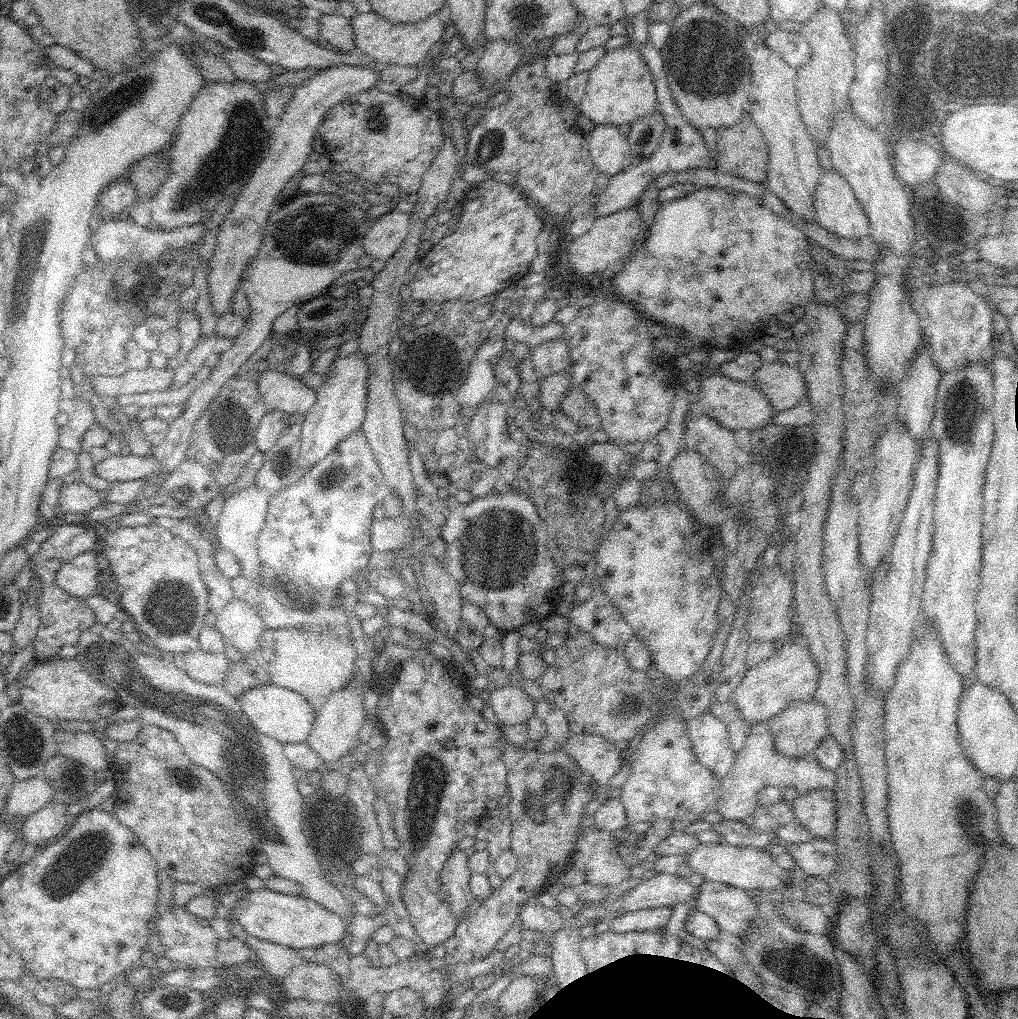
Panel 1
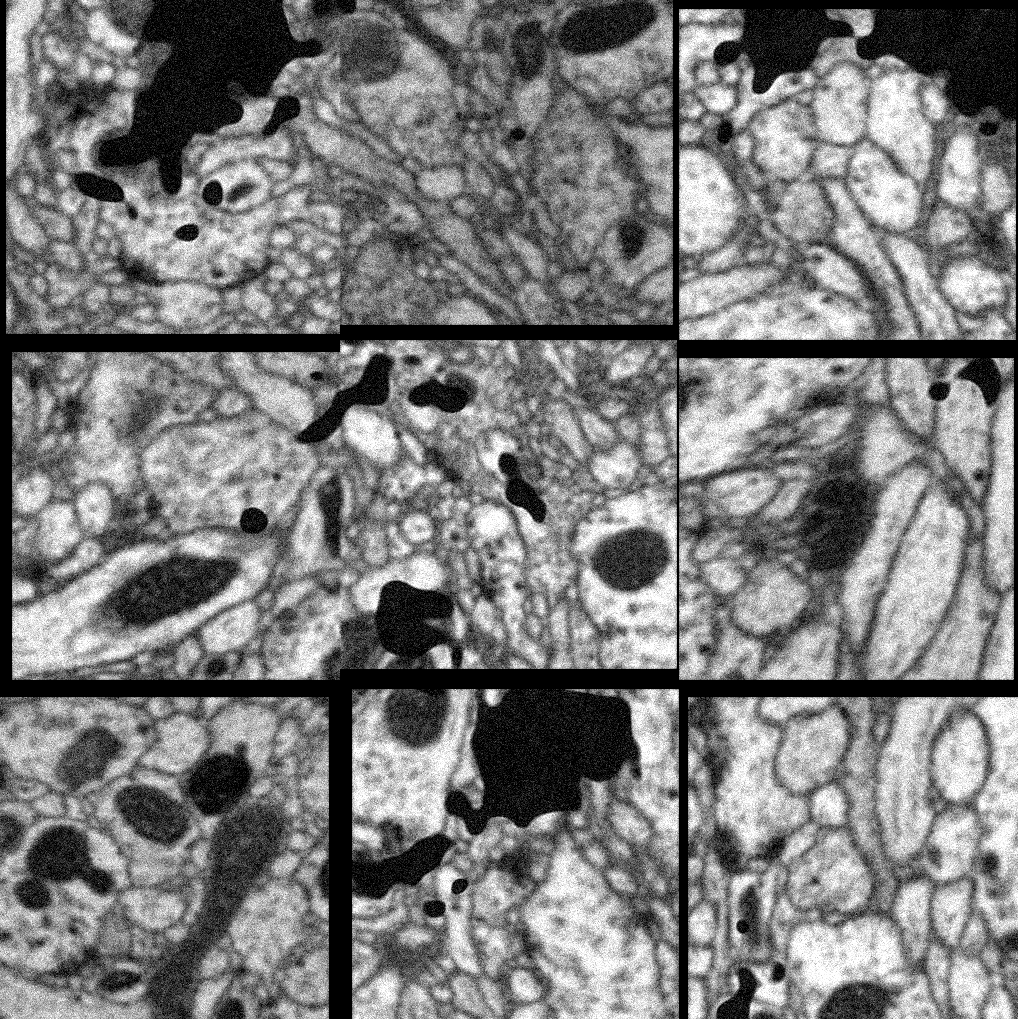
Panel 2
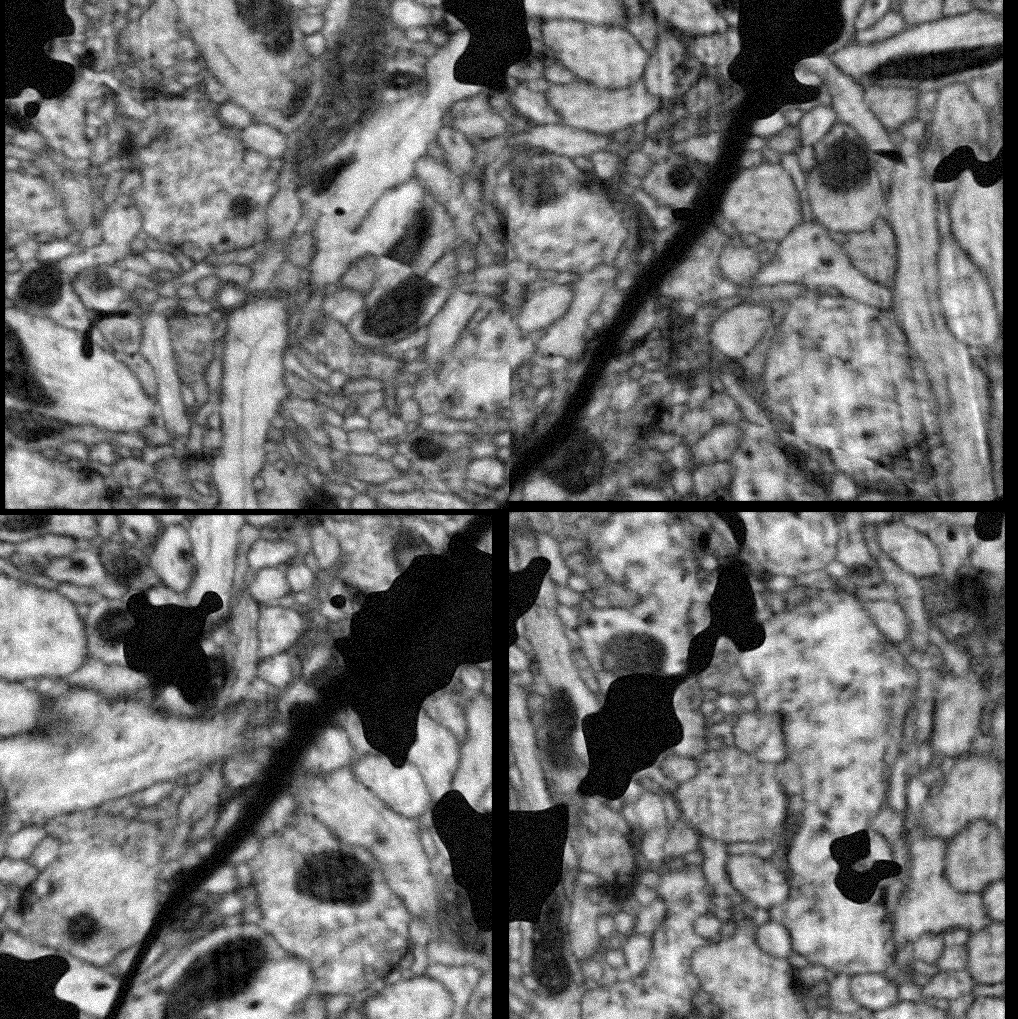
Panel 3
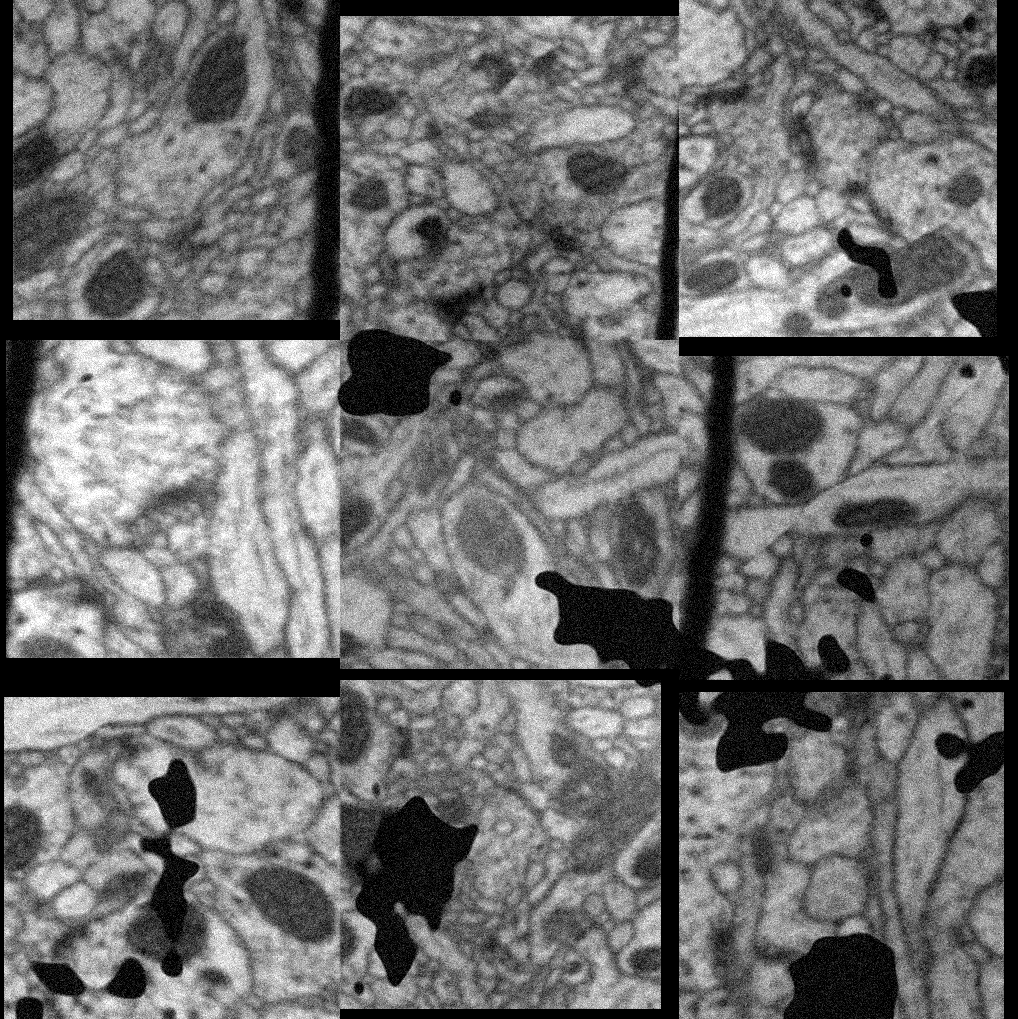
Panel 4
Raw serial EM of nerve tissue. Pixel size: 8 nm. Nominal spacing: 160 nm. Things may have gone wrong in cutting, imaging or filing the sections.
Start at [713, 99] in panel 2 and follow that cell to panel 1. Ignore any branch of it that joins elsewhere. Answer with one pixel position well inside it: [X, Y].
[606, 7]

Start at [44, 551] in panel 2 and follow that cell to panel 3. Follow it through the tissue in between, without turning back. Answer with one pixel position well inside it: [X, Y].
[270, 586]

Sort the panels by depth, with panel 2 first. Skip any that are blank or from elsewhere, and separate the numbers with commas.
2, 4, 3, 1

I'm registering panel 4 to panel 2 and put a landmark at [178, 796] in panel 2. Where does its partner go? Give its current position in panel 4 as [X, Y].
[339, 899]

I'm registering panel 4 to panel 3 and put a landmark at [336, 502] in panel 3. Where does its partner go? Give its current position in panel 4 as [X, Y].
[868, 124]

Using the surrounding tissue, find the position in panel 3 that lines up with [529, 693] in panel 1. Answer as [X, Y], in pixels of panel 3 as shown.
[660, 790]

